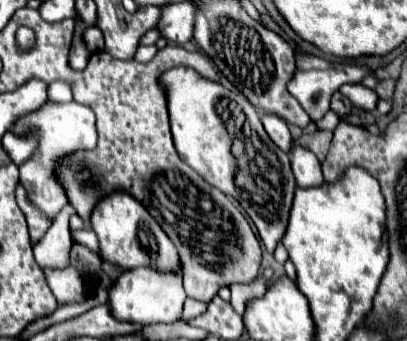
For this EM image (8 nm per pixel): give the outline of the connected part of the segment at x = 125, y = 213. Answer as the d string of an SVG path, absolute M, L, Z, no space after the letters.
M114 192L108 198L104 198L92 212L90 218L92 230L98 236L100 242L100 258L104 262L110 262L122 270L130 268L152 268L156 272L178 272L180 260L174 244L164 234L164 230L156 224L156 220L148 214L148 210L136 202L126 192Z

